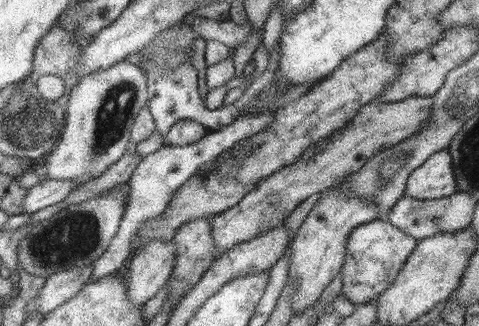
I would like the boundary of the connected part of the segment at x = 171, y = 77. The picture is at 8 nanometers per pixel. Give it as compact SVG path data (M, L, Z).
M278 43L269 55L269 63L266 65L264 71L261 74L256 74L254 78L250 79L250 75L247 76L248 81L253 82L252 84L245 87L241 97L236 99L232 104L224 104L213 110L208 110L202 103L202 99L196 91L196 76L198 72L194 66L187 64L181 64L178 68L173 68L168 73L161 70L161 72L153 72L152 74L146 74L147 76L147 91L148 91L148 102L147 107L152 115L155 130L158 131L165 140L165 134L168 128L174 124L177 120L190 119L196 121L200 126L204 126L207 130L216 130L224 126L228 126L231 122L234 122L243 112L250 99L257 93L263 90L265 86L269 86L275 78L275 74L279 72L279 60L280 60L280 47Z

